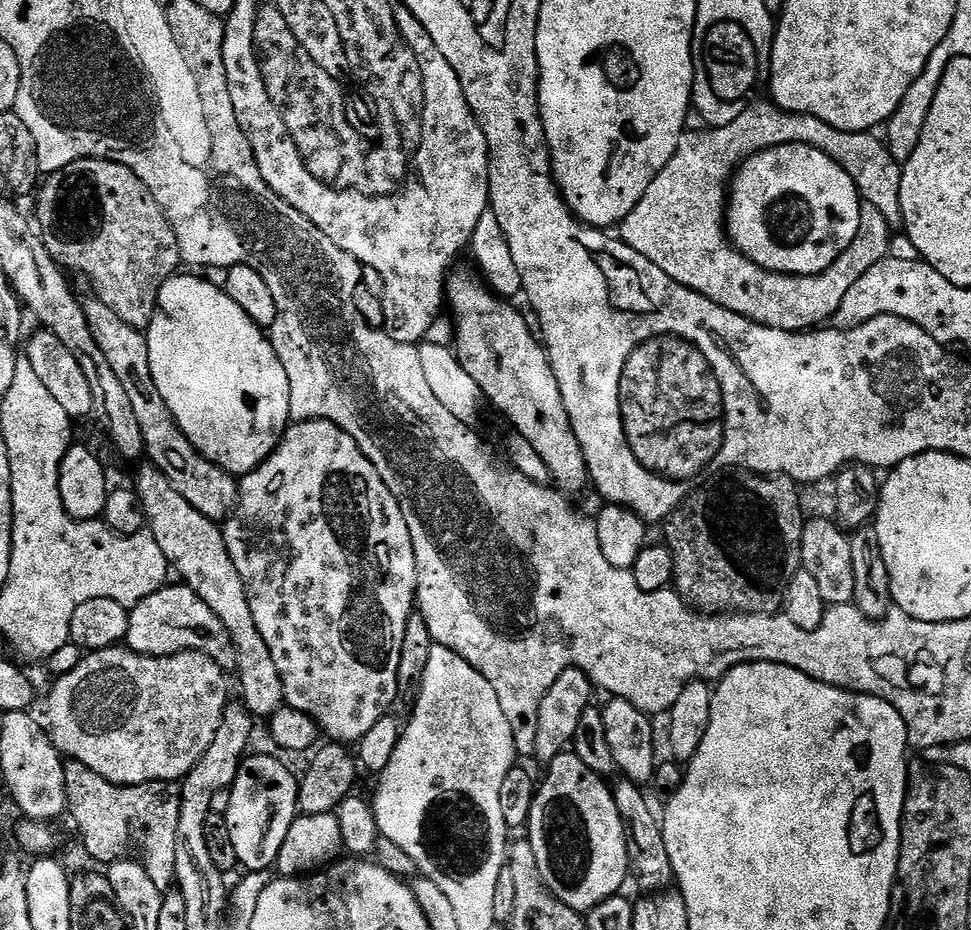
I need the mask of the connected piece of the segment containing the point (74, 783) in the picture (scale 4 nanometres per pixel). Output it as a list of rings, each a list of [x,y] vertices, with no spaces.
[[[77,760],[64,765],[63,781],[66,785],[67,815],[71,817],[82,839],[85,855],[102,866],[135,855],[150,877],[150,882],[161,894],[175,885],[177,863],[178,816],[181,814],[180,784],[175,781],[135,784],[133,787],[116,785],[95,774]]]

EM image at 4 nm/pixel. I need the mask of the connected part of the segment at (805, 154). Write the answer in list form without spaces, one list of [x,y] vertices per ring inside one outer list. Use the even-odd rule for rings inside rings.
[[[779,144],[754,154],[737,168],[726,196],[726,227],[732,245],[750,262],[787,276],[817,276],[854,242],[861,211],[860,192],[838,162],[809,144]]]

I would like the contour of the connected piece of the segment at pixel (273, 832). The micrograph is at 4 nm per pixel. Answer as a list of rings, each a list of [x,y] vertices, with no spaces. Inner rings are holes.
[[[245,755],[238,774],[230,789],[230,806],[227,810],[228,829],[234,842],[234,851],[238,854],[238,865],[248,872],[267,872],[275,865],[278,850],[290,834],[290,826],[298,815],[298,794],[300,786],[297,773],[292,773],[280,760],[272,756]]]

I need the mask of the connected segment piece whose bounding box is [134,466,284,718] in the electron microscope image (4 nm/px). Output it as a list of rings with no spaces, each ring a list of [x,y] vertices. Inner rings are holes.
[[[145,466],[137,474],[134,491],[136,497],[140,499],[140,505],[144,511],[147,531],[151,532],[152,537],[158,542],[158,546],[162,546],[162,554],[166,554],[168,563],[174,569],[175,575],[177,572],[181,576],[177,577],[183,581],[187,588],[194,590],[194,594],[198,594],[198,598],[202,598],[202,602],[206,602],[206,606],[210,606],[210,610],[214,610],[214,614],[218,614],[218,622],[222,622],[222,626],[226,626],[236,651],[234,672],[235,675],[240,675],[241,697],[239,696],[239,699],[244,707],[252,713],[253,717],[272,717],[284,704],[284,691],[282,690],[281,679],[278,678],[278,666],[274,666],[274,658],[270,654],[266,642],[262,642],[262,634],[258,634],[258,626],[254,626],[254,614],[250,614],[250,606],[246,598],[246,586],[226,550],[221,525],[217,521],[198,514],[198,510],[194,510],[194,506],[190,506],[190,502],[186,502],[186,498],[182,498],[182,494],[178,494],[178,490],[174,490],[174,486],[170,486],[166,474],[162,474],[151,466]]]

